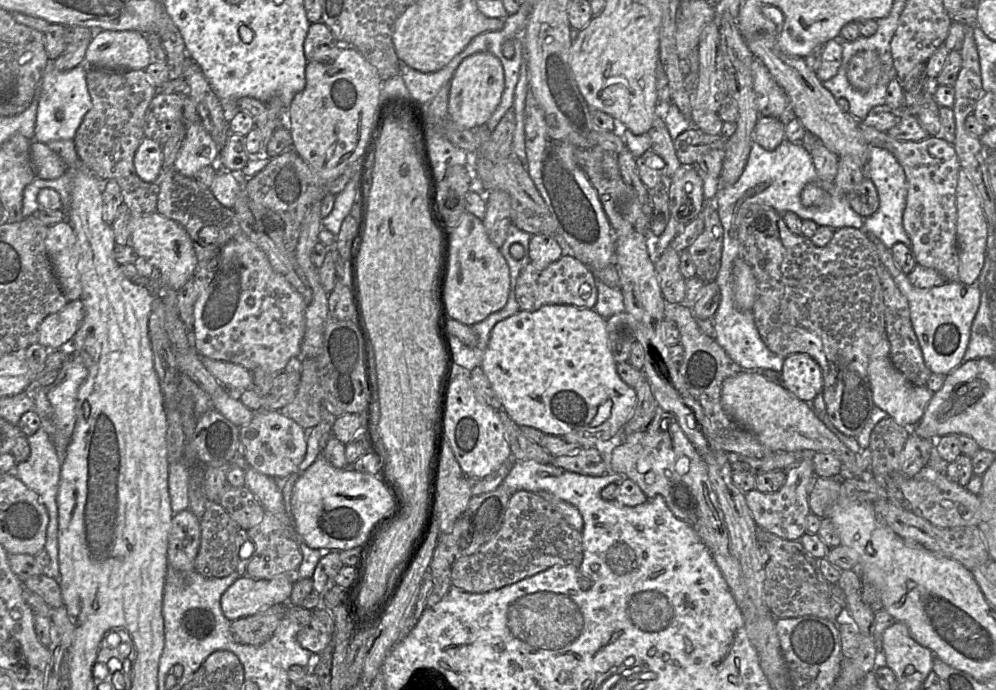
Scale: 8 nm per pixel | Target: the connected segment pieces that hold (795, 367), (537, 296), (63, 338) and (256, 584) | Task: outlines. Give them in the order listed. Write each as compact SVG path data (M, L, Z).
M793 353L786 356L781 376L784 388L806 403L811 403L823 390L821 367L808 354Z
M563 255L545 269L527 264L516 281L515 298L520 310L535 311L545 305L573 305L593 309L598 298L593 271L570 255Z
M81 300L68 301L66 306L46 316L38 327L38 343L49 351L69 349L84 318L84 305Z
M282 573L268 580L254 579L248 575L240 576L222 594L222 612L233 622L276 604L287 604L294 582L294 573Z

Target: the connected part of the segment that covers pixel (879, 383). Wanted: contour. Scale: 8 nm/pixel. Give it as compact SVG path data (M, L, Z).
M886 336L880 340L871 354L868 374L874 404L886 411L897 424L908 429L914 427L922 418L925 408L935 392L928 389L926 385L914 385L896 369L890 358L890 343Z

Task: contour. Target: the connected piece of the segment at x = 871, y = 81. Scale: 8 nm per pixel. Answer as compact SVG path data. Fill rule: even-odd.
M860 51L849 61L847 79L856 90L866 92L878 84L882 63L875 51Z

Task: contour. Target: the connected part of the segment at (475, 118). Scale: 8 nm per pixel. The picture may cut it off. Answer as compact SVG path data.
M477 52L466 57L450 80L448 118L464 129L487 124L501 101L504 91L504 70L501 61L489 52Z

